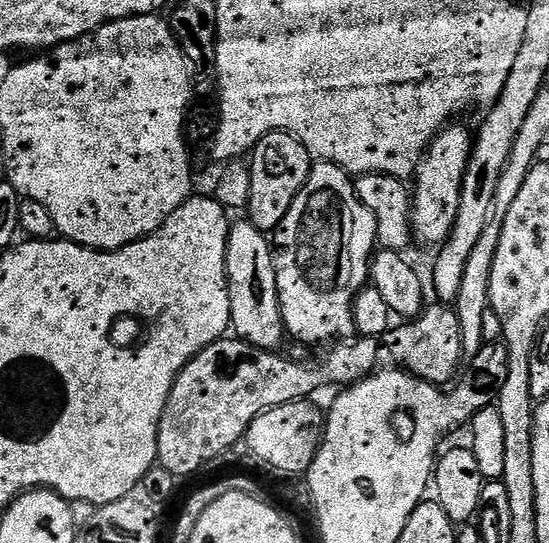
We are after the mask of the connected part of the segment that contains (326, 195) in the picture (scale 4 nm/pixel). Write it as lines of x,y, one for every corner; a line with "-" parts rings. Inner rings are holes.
316,162
293,205
289,205
289,213
285,213
273,232
279,308
283,326
290,338
292,335
299,343
327,345
340,337
356,334
355,298
369,283
369,264
377,250
376,233
377,221
373,213
369,213
369,209
365,209
362,201
355,196
352,176
331,162

